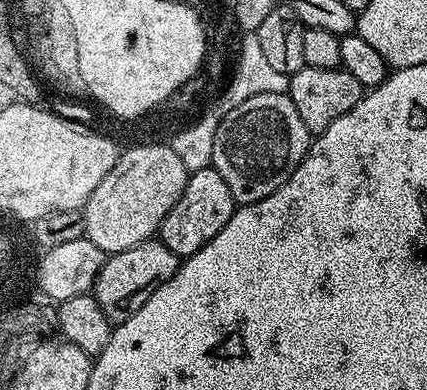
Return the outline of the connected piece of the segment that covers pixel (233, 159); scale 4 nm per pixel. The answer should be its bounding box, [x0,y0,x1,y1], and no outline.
[212,93,312,203]

